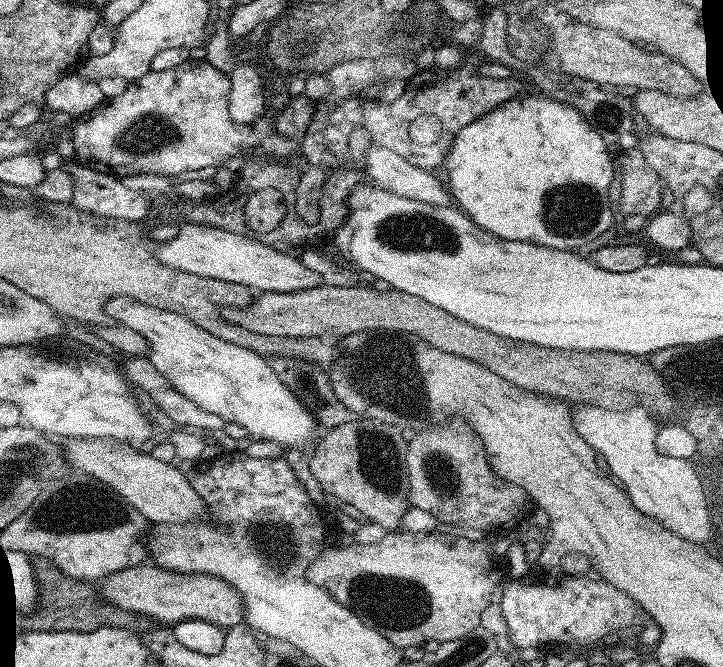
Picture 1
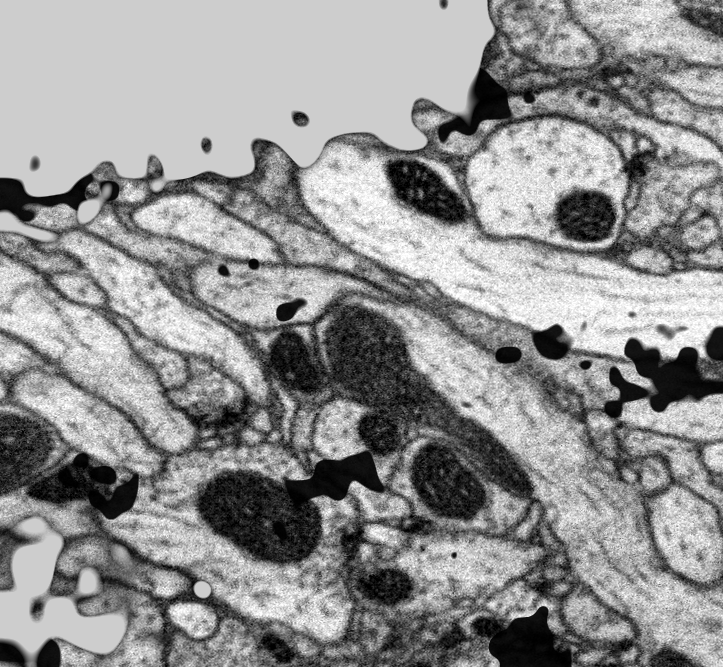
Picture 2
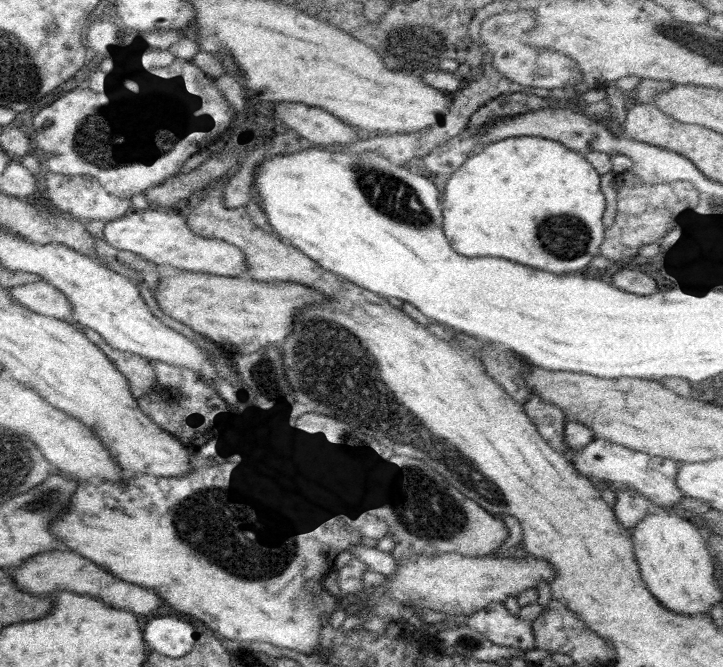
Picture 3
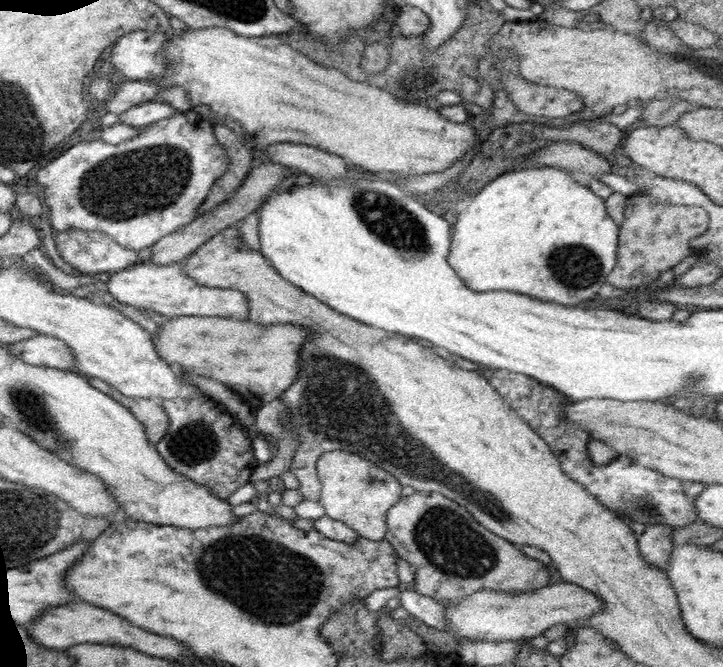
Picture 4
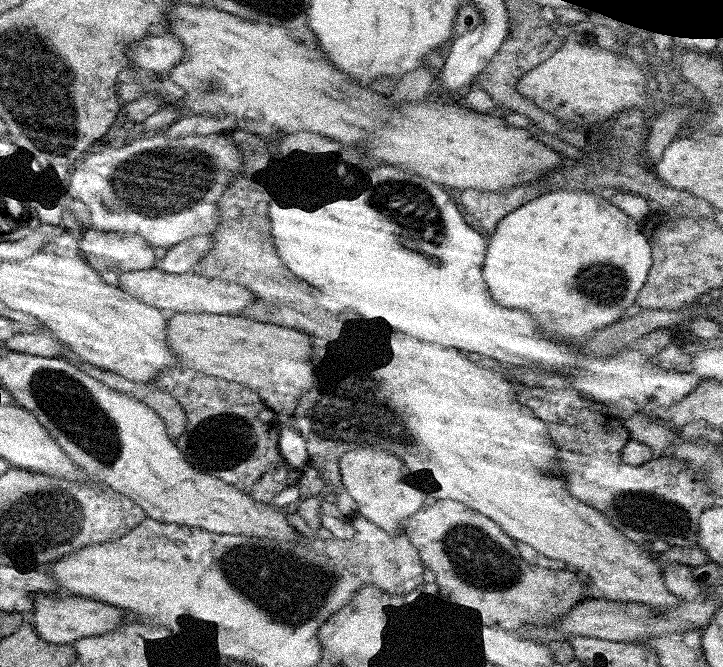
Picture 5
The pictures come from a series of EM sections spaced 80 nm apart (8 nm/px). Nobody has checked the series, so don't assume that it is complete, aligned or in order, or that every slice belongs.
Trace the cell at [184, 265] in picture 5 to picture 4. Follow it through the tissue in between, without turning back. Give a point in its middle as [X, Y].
[174, 248]

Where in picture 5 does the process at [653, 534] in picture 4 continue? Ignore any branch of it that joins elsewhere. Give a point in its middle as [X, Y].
[678, 578]

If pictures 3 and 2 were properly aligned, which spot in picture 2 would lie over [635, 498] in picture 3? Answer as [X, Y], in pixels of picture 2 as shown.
[657, 480]

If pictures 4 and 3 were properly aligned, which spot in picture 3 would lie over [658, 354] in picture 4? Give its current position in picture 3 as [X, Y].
[640, 331]

